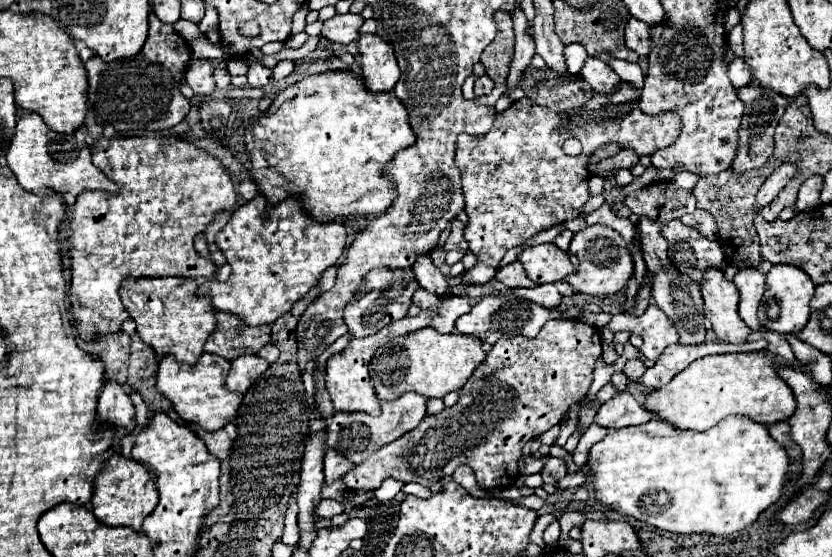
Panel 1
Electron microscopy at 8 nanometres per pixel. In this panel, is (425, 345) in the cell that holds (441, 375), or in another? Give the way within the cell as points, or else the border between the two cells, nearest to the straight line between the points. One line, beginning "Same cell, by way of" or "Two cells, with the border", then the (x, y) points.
Same cell, by way of (428, 363)

